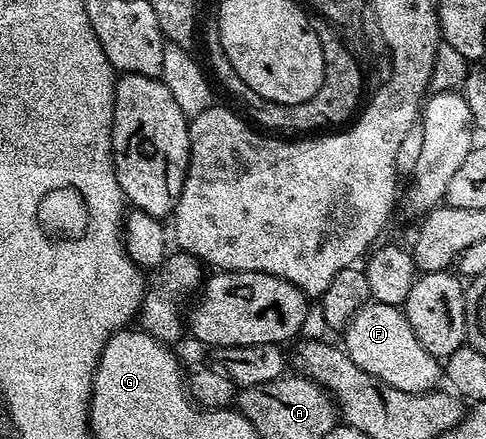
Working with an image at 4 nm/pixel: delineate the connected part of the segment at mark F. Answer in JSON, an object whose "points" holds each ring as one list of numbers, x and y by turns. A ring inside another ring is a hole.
{"points":[[364,304,348,328,344,329,343,336,345,353,353,359,355,366,379,378,387,386,395,386,395,390,431,392,442,383,442,365,436,356,423,350,419,338,415,338,415,330,411,330,411,322,407,322,404,311,398,305]]}

